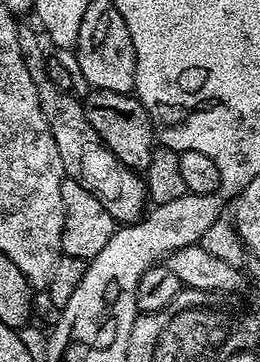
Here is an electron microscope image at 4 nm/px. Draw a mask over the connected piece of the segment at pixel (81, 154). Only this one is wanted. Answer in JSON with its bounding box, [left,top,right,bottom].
[18,23,148,224]

